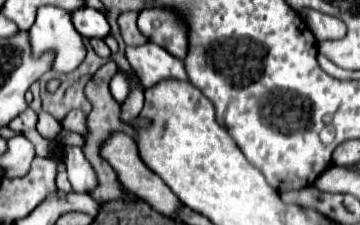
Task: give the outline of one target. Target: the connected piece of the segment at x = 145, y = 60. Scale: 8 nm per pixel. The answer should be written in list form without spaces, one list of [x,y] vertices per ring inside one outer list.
[[[141,44],[141,46],[127,46],[125,58],[129,60],[131,68],[137,72],[141,84],[145,88],[151,88],[159,80],[165,78],[177,78],[187,80],[187,72],[183,66],[183,60],[173,58],[169,52],[161,50],[157,44]]]

